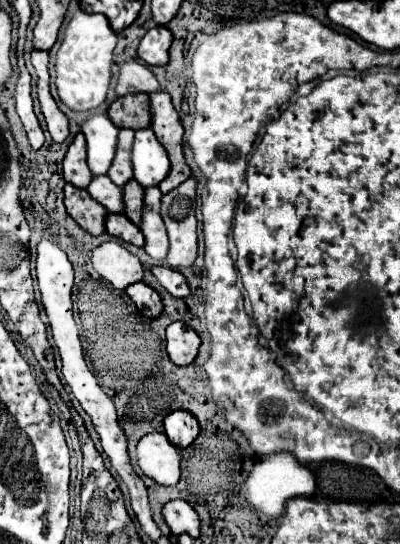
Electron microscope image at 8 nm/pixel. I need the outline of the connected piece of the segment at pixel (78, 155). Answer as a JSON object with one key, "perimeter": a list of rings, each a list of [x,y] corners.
{"perimeter":[[[77,133],[73,143],[67,149],[67,155],[63,159],[63,173],[65,173],[65,181],[79,189],[85,189],[91,183],[93,175],[87,169],[87,153],[85,153],[83,133]]]}

